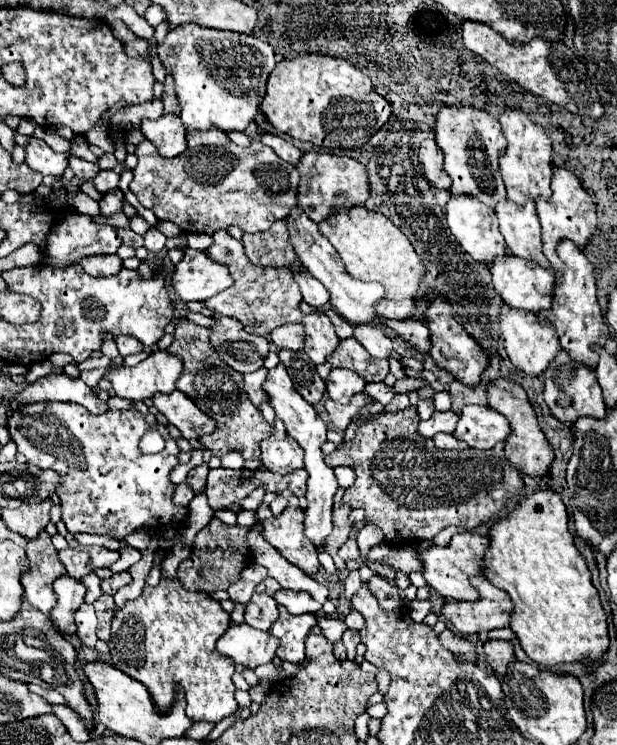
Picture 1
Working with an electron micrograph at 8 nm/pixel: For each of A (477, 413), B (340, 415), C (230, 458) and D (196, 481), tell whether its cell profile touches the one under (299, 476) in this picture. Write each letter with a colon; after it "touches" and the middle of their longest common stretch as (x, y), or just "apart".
A: apart
B: apart
C: touches (231, 468)
D: touches (206, 478)

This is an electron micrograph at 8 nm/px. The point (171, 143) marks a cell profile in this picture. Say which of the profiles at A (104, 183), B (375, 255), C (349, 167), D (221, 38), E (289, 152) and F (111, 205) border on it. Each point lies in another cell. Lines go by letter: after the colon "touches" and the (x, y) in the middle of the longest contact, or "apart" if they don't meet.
A: apart
B: apart
C: apart
D: touches (182, 121)
E: apart
F: apart

